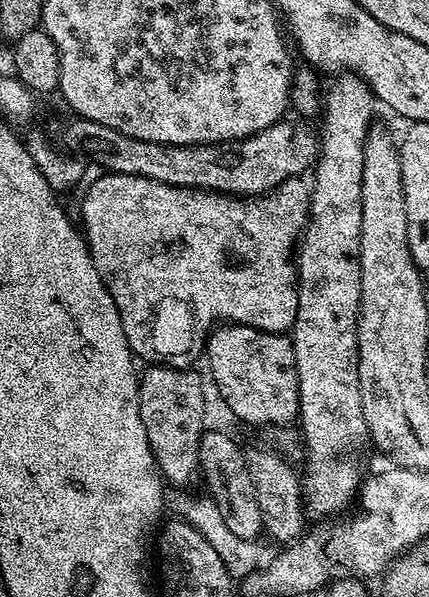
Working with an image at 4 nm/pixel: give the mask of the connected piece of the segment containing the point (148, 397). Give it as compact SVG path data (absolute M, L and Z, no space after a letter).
M152 364L148 371L139 375L140 379L140 411L142 412L142 424L146 424L146 436L150 440L150 448L152 449L152 455L156 457L156 464L160 468L160 473L169 483L173 482L174 485L180 486L176 488L188 488L196 476L201 473L200 469L200 441L204 435L206 429L206 423L204 423L204 382L195 374L192 370L179 370L179 365L176 364Z

